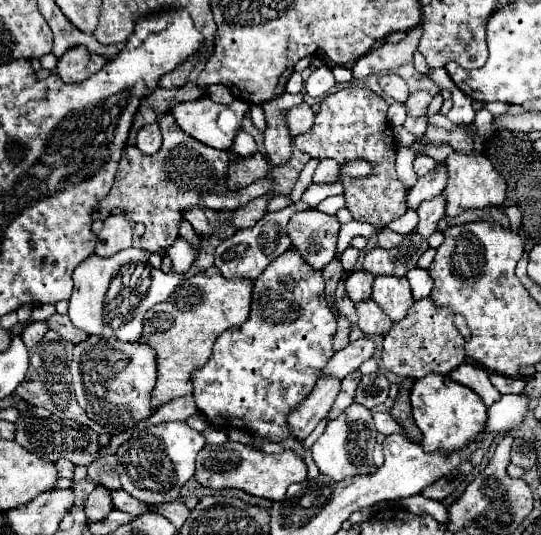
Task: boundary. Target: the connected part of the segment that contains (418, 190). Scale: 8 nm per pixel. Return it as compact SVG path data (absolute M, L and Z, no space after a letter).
M444 164L440 166L440 170L436 174L432 174L432 178L418 178L416 186L408 190L406 196L406 206L408 210L418 210L418 206L424 200L430 200L434 196L438 196L444 190L444 182L446 182L446 174L444 174Z

